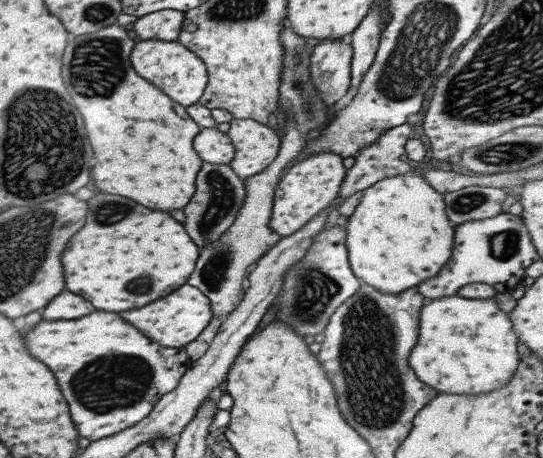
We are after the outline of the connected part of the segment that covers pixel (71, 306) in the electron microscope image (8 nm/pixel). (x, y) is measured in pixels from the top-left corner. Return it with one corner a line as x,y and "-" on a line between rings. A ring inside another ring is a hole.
61,291
43,307
41,317
43,319
77,319
91,311
93,311
93,307
89,301
85,301
83,297
73,295
69,291

